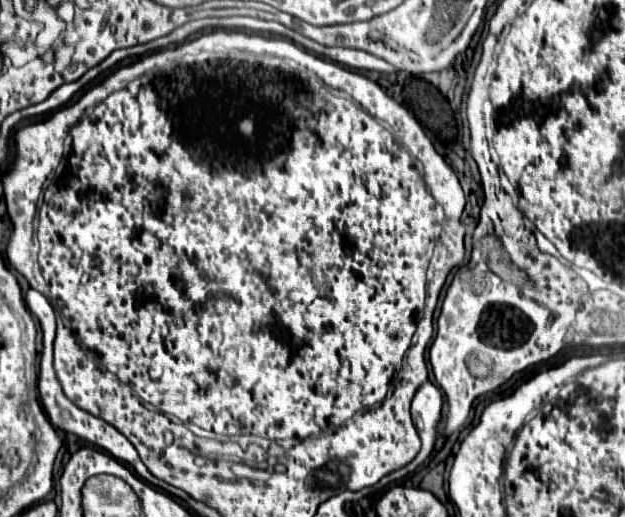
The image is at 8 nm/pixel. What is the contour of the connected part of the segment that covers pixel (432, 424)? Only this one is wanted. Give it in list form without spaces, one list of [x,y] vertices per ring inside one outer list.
[[[425,383],[413,397],[411,415],[421,437],[421,445],[427,445],[427,459],[435,447],[441,411],[443,411],[443,393],[433,389],[431,383]]]

